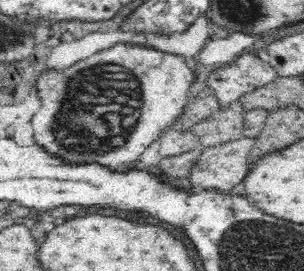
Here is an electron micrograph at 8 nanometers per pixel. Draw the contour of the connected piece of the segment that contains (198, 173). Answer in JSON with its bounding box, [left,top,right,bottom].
[189,136,258,191]

